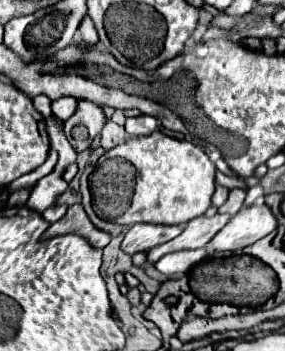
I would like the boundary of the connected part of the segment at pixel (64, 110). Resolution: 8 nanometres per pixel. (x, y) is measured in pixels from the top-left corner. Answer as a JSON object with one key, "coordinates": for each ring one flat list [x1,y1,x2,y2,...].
{"coordinates":[[61,97,51,103,51,111,55,117,61,117,61,121,67,121,75,113,75,109,77,109,75,105,77,105,77,101,73,97]]}

